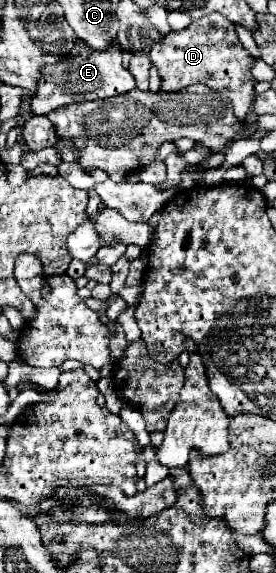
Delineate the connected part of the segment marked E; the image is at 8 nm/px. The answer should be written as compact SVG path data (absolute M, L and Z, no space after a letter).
M77 41L75 51L59 59L55 67L47 67L47 71L51 71L51 75L43 75L39 91L29 99L29 105L35 115L49 115L53 109L63 107L67 103L115 97L137 87L133 75L121 65L121 49L117 45L109 47L107 51L91 51L87 45Z

